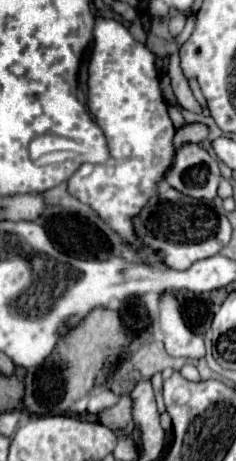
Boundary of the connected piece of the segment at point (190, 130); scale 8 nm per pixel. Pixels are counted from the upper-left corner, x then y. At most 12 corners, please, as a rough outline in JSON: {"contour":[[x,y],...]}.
{"contour":[[186,124],[176,130],[174,144],[202,142],[208,136],[204,124]]}

